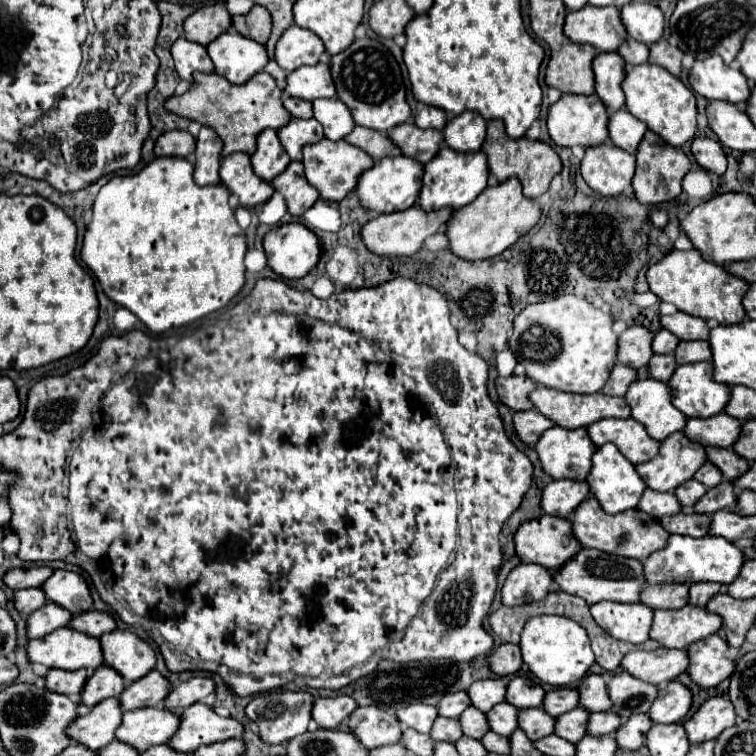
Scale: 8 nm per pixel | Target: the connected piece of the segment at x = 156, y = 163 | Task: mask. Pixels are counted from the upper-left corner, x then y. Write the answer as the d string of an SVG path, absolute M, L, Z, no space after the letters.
M155 158L141 172L137 172L133 176L115 176L99 190L99 194L95 198L95 204L93 204L93 218L91 218L91 222L87 226L87 232L85 232L85 238L83 238L81 260L95 274L95 278L99 280L99 284L101 284L101 288L103 288L103 292L109 300L113 300L115 304L131 310L147 326L147 330L151 334L161 334L161 332L167 332L171 328L187 326L187 324L207 316L207 314L227 306L229 300L241 290L241 286L245 282L245 266L243 266L245 250L247 250L245 234L237 226L235 216L233 216L233 208L229 206L229 190L223 188L221 184L197 186L195 180L193 180L193 166L185 158Z

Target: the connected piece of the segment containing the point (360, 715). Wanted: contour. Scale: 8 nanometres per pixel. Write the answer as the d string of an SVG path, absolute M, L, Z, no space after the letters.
M359 706L351 714L349 726L351 726L351 732L367 748L397 744L401 742L401 734L403 734L403 728L397 722L397 716L387 714L377 706L365 706L365 708Z

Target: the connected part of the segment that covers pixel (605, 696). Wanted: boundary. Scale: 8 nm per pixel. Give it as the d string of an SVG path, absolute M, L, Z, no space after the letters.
M589 674L581 680L577 686L581 694L581 706L589 708L591 712L607 712L611 708L609 702L609 692L607 692L607 682L601 674Z

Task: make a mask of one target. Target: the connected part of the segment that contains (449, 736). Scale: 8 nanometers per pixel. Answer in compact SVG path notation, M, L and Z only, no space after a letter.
M437 718L431 730L431 738L437 742L457 742L457 738L461 738L461 726L455 718Z

